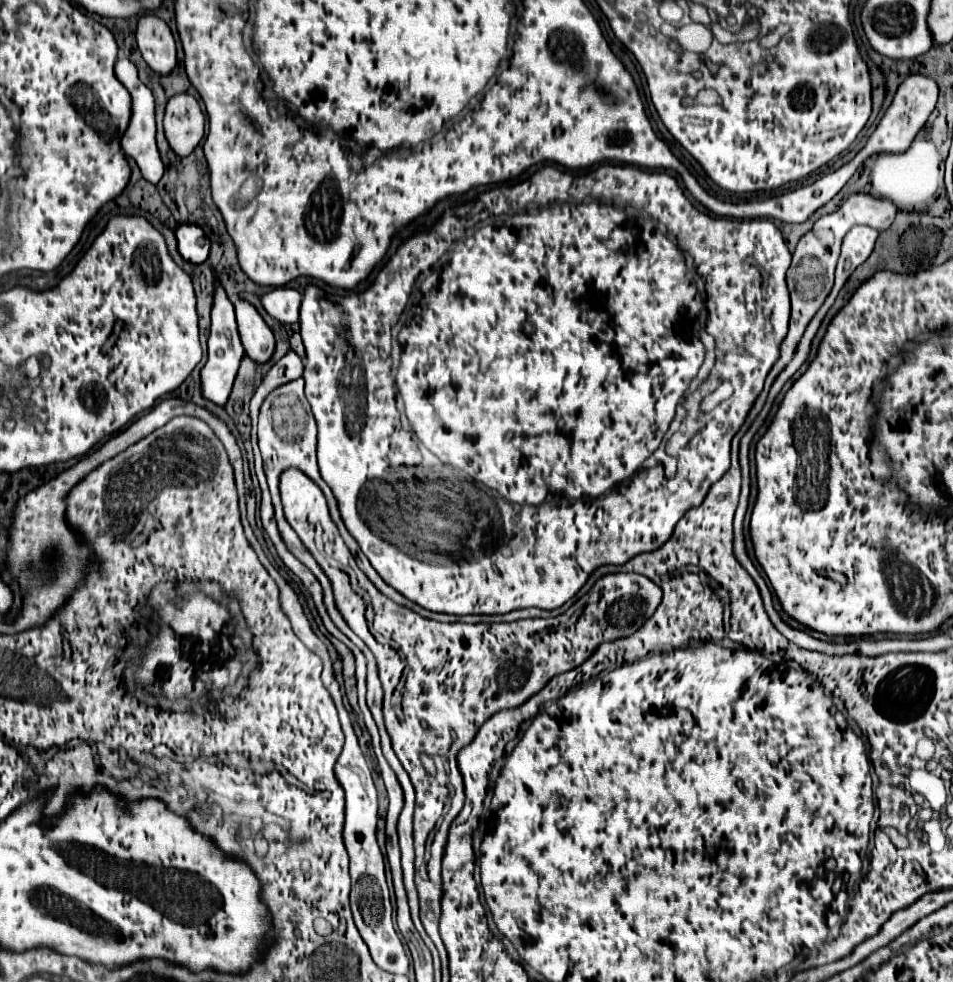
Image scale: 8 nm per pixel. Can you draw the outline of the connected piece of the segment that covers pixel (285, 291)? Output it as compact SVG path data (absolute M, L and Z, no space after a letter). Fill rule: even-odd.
M278 287L278 289L272 289L270 293L262 295L260 299L262 299L264 309L280 323L296 323L298 321L298 309L300 309L302 295L296 289Z

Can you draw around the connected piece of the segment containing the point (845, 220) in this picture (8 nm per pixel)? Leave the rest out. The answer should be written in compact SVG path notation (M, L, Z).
M852 193L838 211L830 215L822 215L814 227L800 237L796 251L792 255L792 265L788 269L788 287L792 299L792 315L790 315L790 329L788 333L804 333L808 321L814 317L822 301L828 297L832 283L834 283L834 267L840 255L842 237L854 225L870 225L878 231L888 229L896 215L896 205L890 199L878 199L868 193Z

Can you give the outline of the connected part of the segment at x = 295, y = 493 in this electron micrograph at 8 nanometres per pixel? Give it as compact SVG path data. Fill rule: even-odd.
M286 469L280 475L280 495L282 495L282 505L284 505L284 515L286 521L292 525L292 529L298 533L306 549L314 555L318 565L326 571L326 575L332 581L334 587L334 599L344 615L346 623L350 629L372 649L376 661L378 661L378 671L380 671L380 681L384 685L384 721L386 730L390 736L392 747L400 763L404 765L406 773L410 775L410 781L416 791L416 807L414 807L414 849L416 849L416 873L420 867L426 863L424 853L430 847L431 858L427 863L427 871L424 871L424 881L422 889L418 889L418 897L422 897L420 905L420 919L426 923L428 935L432 937L440 959L446 961L446 949L436 931L432 931L432 915L438 919L442 913L442 889L441 861L444 848L447 842L447 834L452 821L458 817L458 813L464 807L464 783L462 783L462 773L458 769L458 753L474 741L478 729L488 721L494 713L520 707L526 703L534 693L546 687L546 683L570 669L580 667L590 655L598 649L600 643L604 641L614 641L620 637L630 637L634 631L638 631L658 609L662 601L662 589L648 577L638 575L638 573L610 573L600 577L594 587L580 597L566 613L552 617L552 619L522 619L514 623L478 623L478 625L466 625L466 623L438 623L420 617L418 613L396 605L388 597L384 597L372 583L370 579L356 567L356 561L348 547L344 545L338 527L330 519L326 499L320 491L320 487L306 477L298 469ZM422 755L430 755L436 763L436 775L426 773L422 765ZM442 817L442 824L434 835L432 845L428 845L428 837L435 827L438 819Z

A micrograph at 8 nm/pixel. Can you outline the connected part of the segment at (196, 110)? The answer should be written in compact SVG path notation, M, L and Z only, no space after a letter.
M174 95L166 105L164 131L178 157L190 155L204 135L204 115L192 95Z

